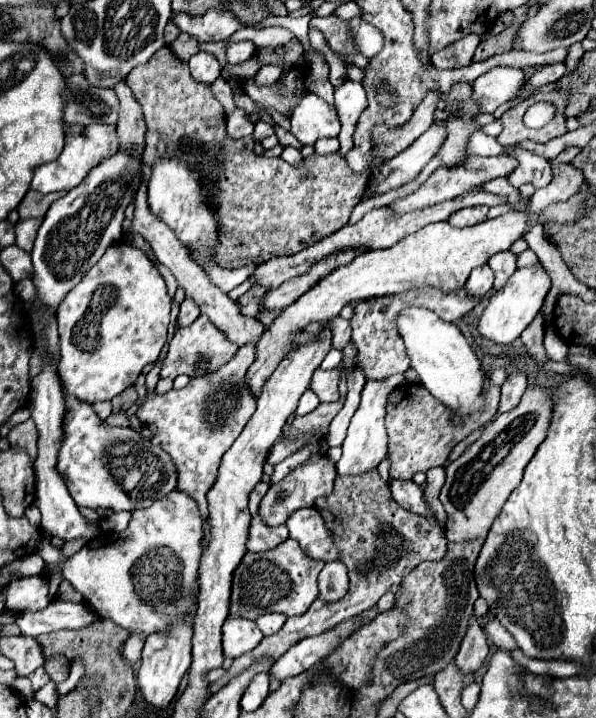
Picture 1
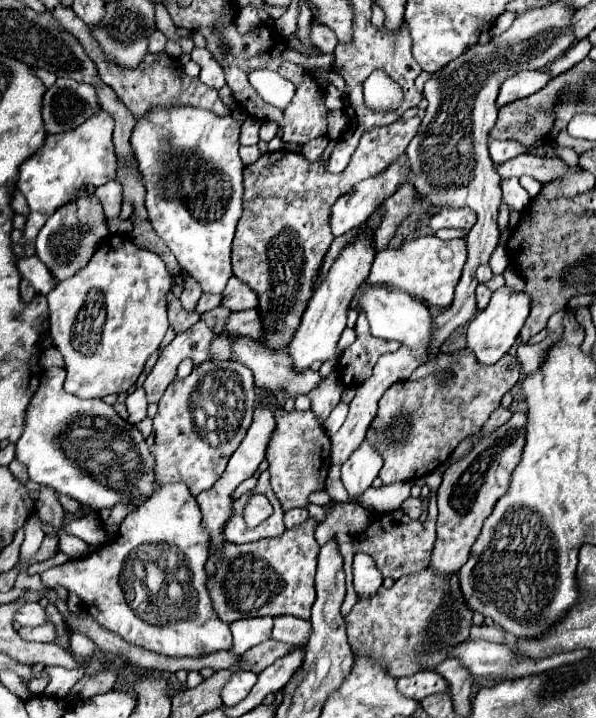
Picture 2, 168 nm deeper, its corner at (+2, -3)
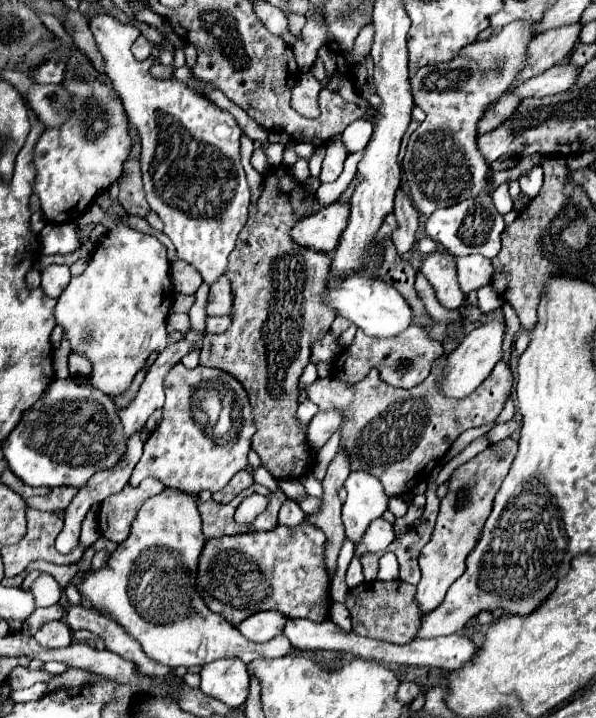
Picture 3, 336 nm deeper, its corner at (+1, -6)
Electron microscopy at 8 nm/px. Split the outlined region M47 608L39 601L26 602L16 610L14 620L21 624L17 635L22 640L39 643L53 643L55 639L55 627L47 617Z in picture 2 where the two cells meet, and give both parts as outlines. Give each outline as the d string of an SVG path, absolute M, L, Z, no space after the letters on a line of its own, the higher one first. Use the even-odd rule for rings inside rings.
M39 601L26 602L16 610L14 620L21 624L21 627L40 627L50 623L46 612L47 608L43 607Z
M52 623L43 624L40 627L21 627L17 635L22 640L39 643L53 643L55 639L55 627Z

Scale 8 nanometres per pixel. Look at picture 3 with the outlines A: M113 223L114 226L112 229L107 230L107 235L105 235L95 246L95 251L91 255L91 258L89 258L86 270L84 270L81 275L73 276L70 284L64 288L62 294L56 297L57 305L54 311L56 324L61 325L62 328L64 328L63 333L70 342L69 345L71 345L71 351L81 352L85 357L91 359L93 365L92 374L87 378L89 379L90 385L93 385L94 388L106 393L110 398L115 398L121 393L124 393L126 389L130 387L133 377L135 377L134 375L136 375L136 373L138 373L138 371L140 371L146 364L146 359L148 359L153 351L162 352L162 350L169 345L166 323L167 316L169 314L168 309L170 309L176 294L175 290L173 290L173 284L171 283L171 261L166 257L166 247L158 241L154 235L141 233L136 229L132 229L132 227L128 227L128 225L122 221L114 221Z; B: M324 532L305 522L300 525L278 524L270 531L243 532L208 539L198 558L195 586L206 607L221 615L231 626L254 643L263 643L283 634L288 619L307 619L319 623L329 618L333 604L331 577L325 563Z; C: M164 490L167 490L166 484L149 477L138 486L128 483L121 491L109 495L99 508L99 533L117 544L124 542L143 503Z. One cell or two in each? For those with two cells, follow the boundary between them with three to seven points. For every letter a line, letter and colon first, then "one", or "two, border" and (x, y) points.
A: one
B: two, border (288, 618), (279, 610), (269, 608), (254, 612), (236, 627)
C: one

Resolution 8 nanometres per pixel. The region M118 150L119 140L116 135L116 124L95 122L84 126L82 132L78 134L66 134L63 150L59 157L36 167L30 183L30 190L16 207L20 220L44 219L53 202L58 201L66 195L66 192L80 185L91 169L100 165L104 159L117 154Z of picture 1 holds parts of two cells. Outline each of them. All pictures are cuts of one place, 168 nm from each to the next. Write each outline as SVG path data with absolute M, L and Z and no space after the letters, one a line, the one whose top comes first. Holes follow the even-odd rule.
M95 122L84 126L82 132L78 134L66 134L63 150L59 157L36 167L30 183L30 190L42 194L71 191L85 180L91 169L100 165L104 159L117 154L118 150L119 140L116 135L116 124Z
M28 190L28 193L25 194L18 207L16 207L20 220L44 219L51 204L61 199L64 195L66 195L66 192L42 194Z

